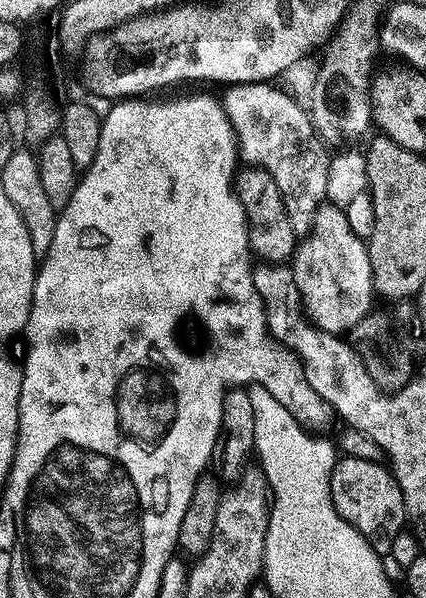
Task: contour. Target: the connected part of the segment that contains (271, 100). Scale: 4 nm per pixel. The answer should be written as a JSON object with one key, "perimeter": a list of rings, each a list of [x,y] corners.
{"perimeter":[[[265,81],[229,85],[222,90],[221,104],[235,132],[238,156],[248,157],[248,162],[273,175],[288,213],[311,215],[328,200],[326,179],[332,154],[323,146],[324,138],[316,132],[312,118],[277,86]]]}

